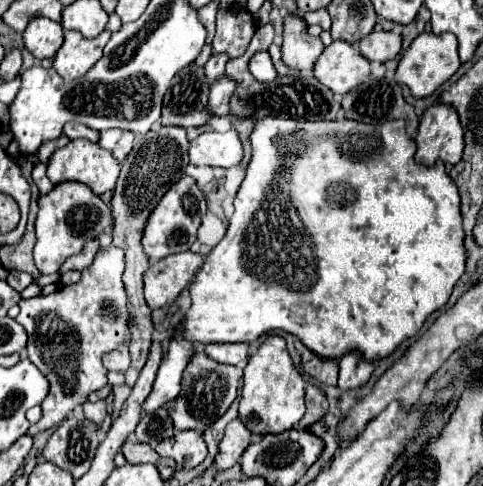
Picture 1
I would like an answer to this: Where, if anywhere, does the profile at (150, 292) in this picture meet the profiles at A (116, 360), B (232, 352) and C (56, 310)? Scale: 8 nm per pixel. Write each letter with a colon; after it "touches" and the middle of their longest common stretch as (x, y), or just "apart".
A: apart
B: apart
C: apart

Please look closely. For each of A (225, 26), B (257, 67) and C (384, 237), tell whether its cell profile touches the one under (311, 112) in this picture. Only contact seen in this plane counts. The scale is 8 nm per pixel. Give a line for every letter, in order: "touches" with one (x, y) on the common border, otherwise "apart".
A: touches (246, 48)
B: touches (251, 72)
C: touches (297, 119)

